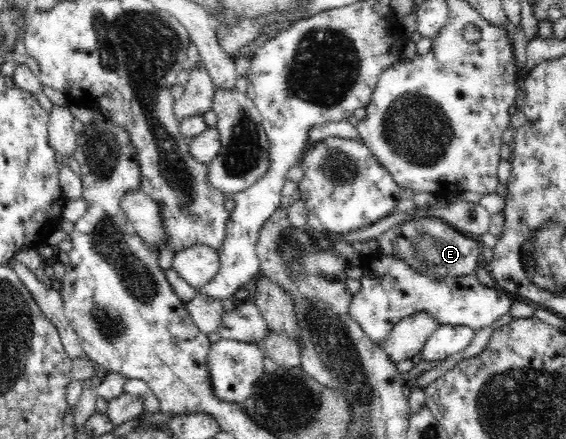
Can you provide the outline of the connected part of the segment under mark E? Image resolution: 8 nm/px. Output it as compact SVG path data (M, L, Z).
M435 217L415 218L403 221L383 232L378 242L379 254L405 257L413 267L429 271L435 275L462 277L476 272L479 264L485 263L477 241L447 225L443 219Z

